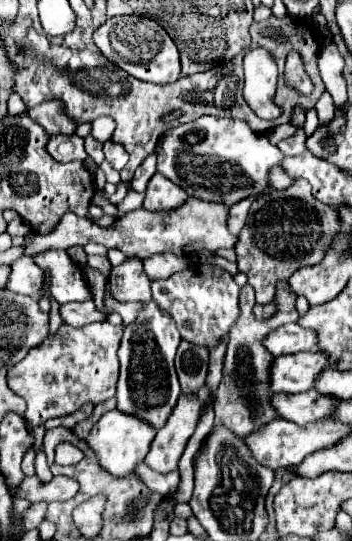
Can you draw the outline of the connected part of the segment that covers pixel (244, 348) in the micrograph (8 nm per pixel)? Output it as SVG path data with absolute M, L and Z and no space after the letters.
M279 281L277 283L277 293L275 293L277 313L273 313L273 317L267 319L267 321L257 321L253 317L253 305L255 305L253 287L251 285L241 287L241 295L239 295L241 315L239 315L237 323L233 325L233 329L229 331L229 345L227 345L227 355L225 355L225 363L223 363L223 379L219 383L215 403L213 403L213 409L215 409L213 431L217 427L227 427L235 435L245 437L251 431L263 427L265 423L269 423L271 419L277 417L273 405L269 403L269 397L271 397L269 365L271 365L273 357L261 345L261 341L269 331L277 329L279 325L285 325L285 323L291 323L291 321L299 319L297 309L295 309L295 299L297 299L297 295L289 289L289 283Z

